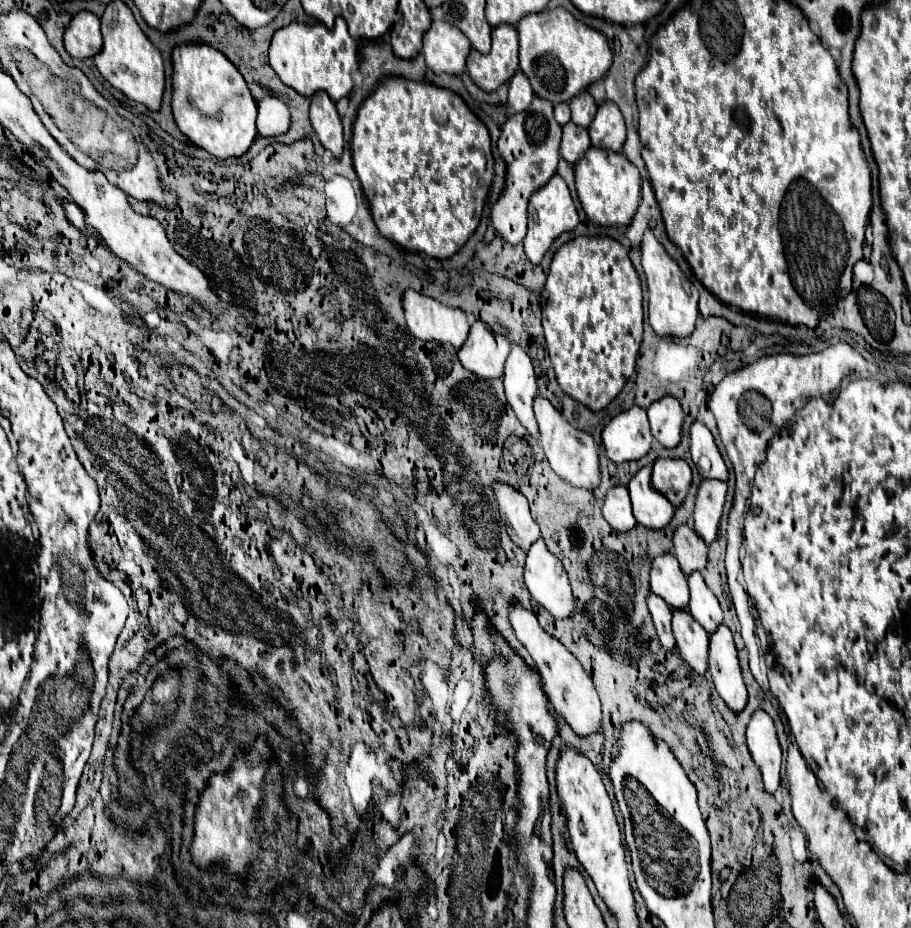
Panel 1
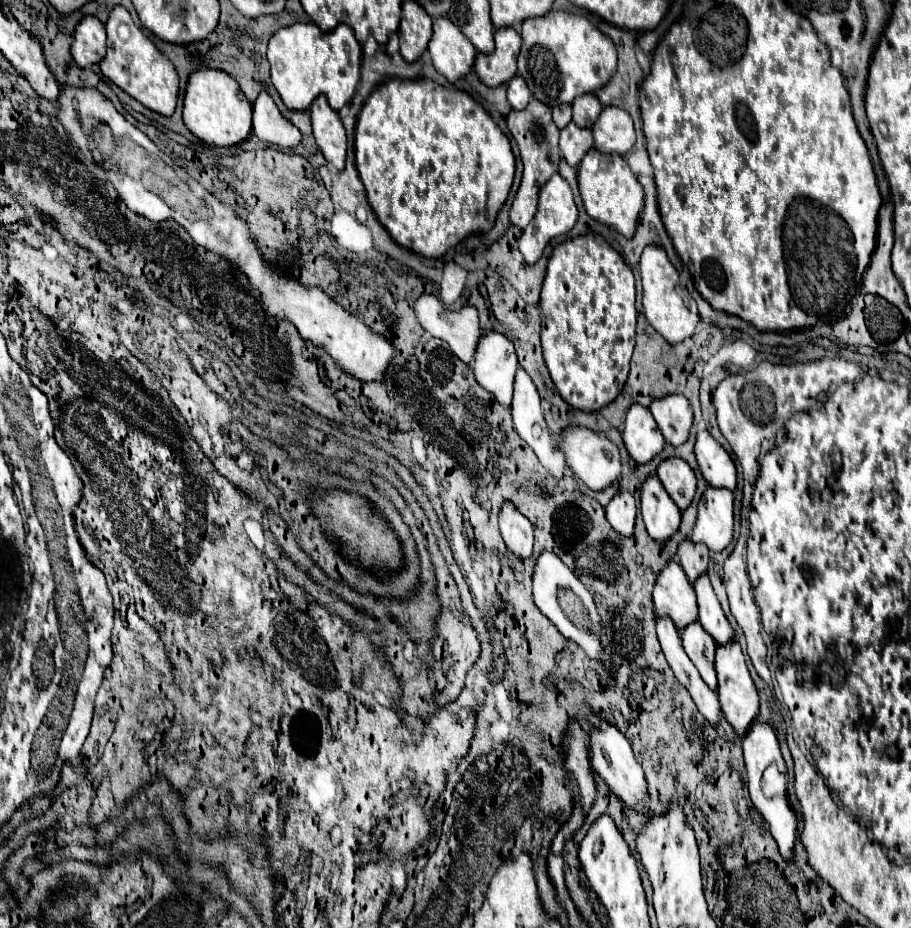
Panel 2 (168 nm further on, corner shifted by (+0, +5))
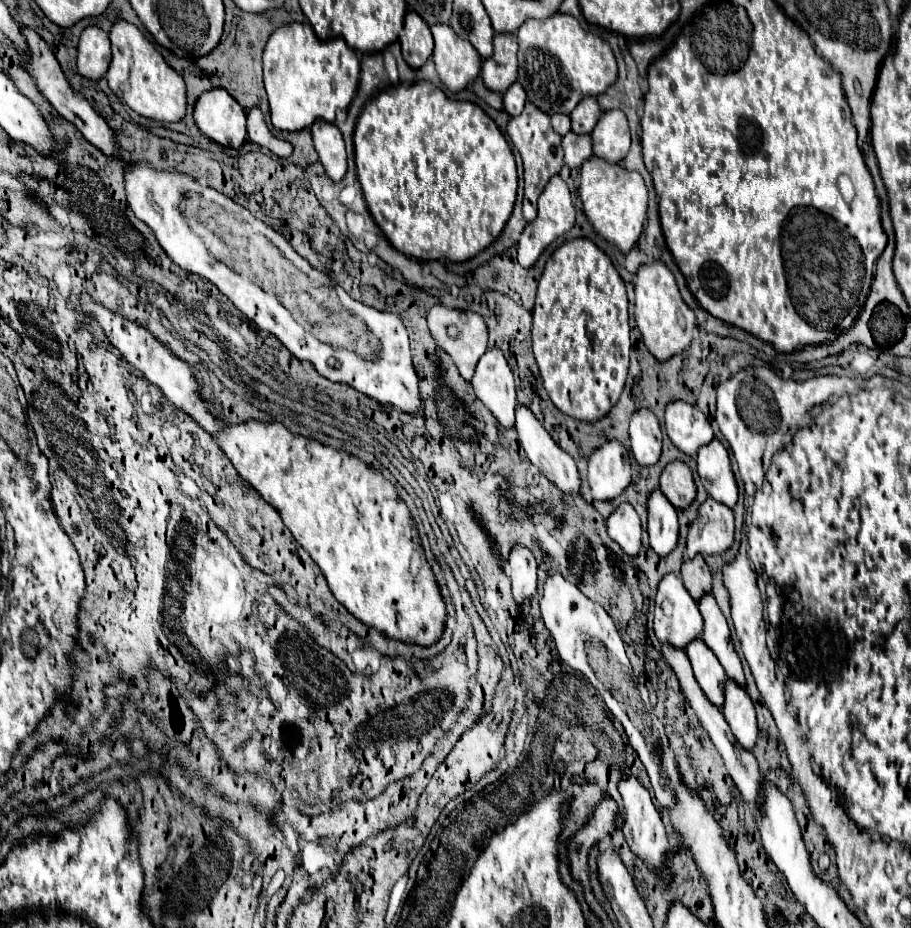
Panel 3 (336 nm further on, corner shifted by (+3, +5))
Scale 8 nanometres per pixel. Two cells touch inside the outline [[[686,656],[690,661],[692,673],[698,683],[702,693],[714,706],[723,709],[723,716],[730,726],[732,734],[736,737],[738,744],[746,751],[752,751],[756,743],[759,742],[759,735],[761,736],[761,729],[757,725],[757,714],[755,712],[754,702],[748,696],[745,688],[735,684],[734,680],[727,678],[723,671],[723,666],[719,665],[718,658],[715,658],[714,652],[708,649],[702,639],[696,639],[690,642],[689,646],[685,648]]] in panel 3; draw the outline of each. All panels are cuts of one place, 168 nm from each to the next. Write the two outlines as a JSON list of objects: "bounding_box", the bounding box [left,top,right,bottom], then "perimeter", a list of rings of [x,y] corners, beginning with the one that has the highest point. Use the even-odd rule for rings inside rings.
[{"bounding_box":[685,639,729,709],"perimeter":[[[696,639],[686,646],[685,653],[690,661],[694,678],[704,696],[714,706],[723,709],[725,687],[729,678],[723,671],[723,666],[719,665],[714,652],[708,649],[702,639]]]},{"bounding_box":[723,679,761,751],"perimeter":[[[730,679],[727,680],[725,687],[723,716],[738,744],[744,750],[752,751],[755,744],[759,742],[759,738],[756,738],[758,732],[761,736],[754,702],[748,696],[745,688],[738,686],[734,680]]]}]

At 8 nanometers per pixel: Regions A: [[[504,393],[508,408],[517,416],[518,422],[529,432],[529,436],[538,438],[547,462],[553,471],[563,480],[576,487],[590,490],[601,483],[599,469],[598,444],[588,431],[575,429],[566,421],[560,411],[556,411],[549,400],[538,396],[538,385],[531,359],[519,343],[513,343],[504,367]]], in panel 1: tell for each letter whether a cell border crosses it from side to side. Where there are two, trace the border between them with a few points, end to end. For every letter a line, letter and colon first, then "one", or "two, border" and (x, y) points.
A: two, border (538, 396), (533, 401), (533, 414), (538, 427), (538, 437)

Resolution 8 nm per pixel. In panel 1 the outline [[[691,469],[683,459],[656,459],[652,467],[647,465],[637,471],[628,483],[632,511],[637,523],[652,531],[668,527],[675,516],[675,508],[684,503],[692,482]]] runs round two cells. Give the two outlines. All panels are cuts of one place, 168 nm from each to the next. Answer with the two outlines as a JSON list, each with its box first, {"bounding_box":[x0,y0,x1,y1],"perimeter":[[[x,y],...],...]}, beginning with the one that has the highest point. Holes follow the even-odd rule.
[{"bounding_box":[652,459,692,507],"perimeter":[[[656,459],[652,465],[652,482],[657,491],[679,507],[684,503],[692,482],[691,469],[683,459]]]},{"bounding_box":[628,465,674,531],"perimeter":[[[650,465],[641,468],[630,479],[628,491],[635,520],[643,527],[661,531],[674,519],[674,505],[653,486]]]}]

